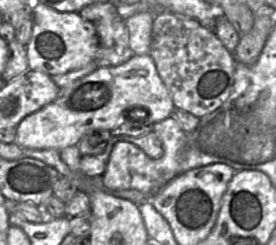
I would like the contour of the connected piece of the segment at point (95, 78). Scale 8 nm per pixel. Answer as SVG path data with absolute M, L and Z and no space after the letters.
M134 54L126 62L117 66L103 66L94 72L61 88L59 96L50 104L26 116L16 127L16 141L22 148L56 149L77 145L90 130L113 130L122 123L122 118L136 111L148 116L151 124L156 124L172 115L176 109L169 90L160 78L150 54Z

